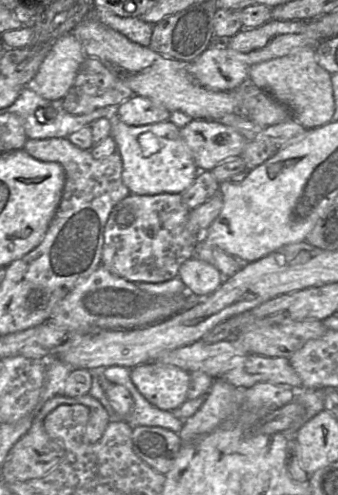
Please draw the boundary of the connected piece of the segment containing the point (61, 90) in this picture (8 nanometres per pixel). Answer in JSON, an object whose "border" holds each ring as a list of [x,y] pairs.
{"border":[[[73,34],[62,35],[26,87],[44,99],[62,100],[71,88],[85,57],[81,43]]]}

